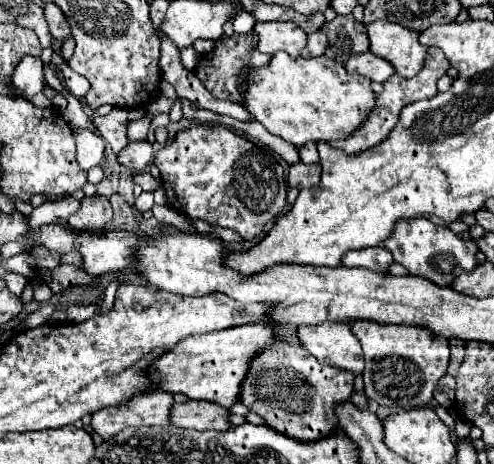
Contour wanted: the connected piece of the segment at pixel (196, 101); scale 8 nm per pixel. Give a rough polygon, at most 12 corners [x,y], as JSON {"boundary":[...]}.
{"boundary":[[160,33],[162,78],[194,108],[248,122],[244,106],[214,98]]}

